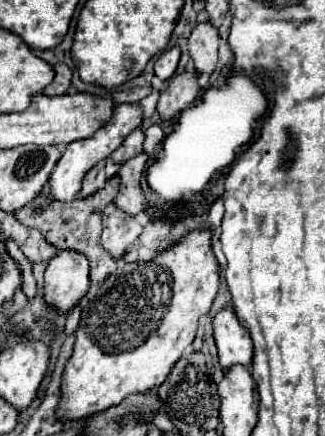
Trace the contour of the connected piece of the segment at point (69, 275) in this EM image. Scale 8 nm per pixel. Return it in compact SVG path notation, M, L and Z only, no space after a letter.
M59 251L57 257L53 257L47 263L45 271L45 287L43 287L43 303L53 307L57 313L69 313L87 293L89 287L89 261L75 251Z

